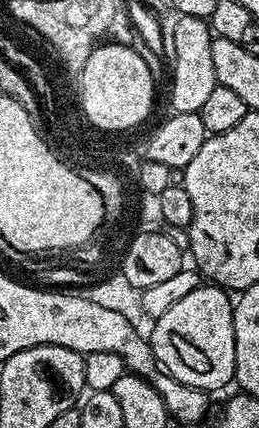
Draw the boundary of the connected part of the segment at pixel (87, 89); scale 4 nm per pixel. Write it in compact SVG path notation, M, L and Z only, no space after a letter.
M103 42L94 48L89 58L80 65L80 72L82 72L80 91L85 95L86 111L90 113L90 119L102 127L111 128L111 130L123 128L125 132L129 133L134 130L137 124L144 123L154 108L154 80L156 80L156 76L155 73L150 72L143 53L137 52L136 49L137 47L129 44Z

